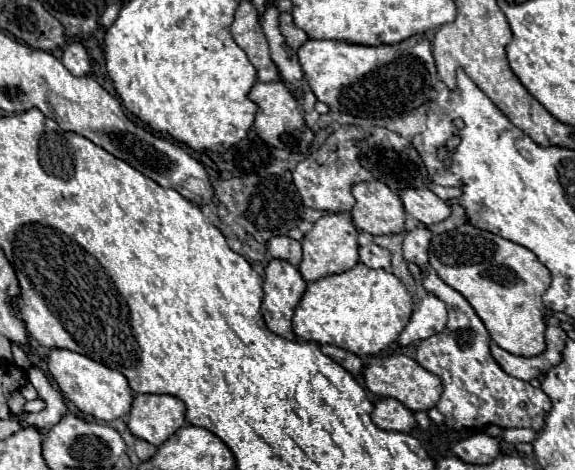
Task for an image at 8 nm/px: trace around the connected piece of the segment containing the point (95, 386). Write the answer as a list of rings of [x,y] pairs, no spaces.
[[[50,349],[48,353],[48,373],[56,381],[64,397],[82,413],[94,415],[100,421],[114,421],[130,411],[134,391],[122,373],[112,371],[80,353],[68,349]]]

